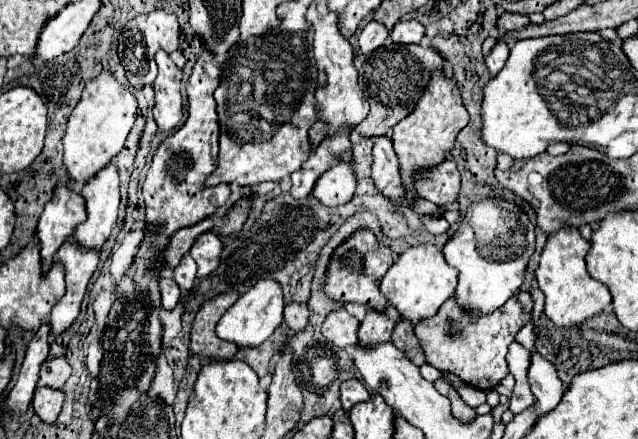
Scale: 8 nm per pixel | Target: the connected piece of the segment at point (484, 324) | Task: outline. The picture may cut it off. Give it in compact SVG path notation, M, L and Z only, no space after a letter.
M511 297L503 307L485 317L473 317L471 313L465 313L453 299L449 299L445 301L445 305L441 305L437 317L419 321L415 325L415 335L427 355L427 363L437 367L439 371L457 373L465 383L487 391L507 377L507 349L513 343L517 331L531 319L533 315L525 313L515 297Z

